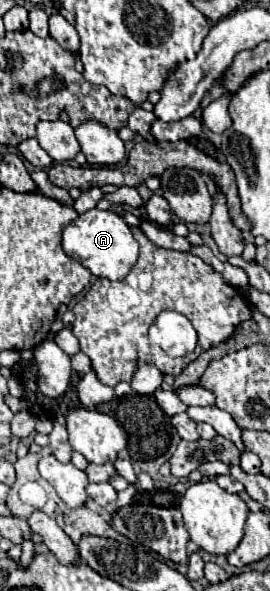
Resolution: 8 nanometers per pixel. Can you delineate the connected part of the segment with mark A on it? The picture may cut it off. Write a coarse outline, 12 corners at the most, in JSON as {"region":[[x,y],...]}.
{"region":[[89,209],[61,247],[95,277],[125,279],[139,255],[129,225]]}

